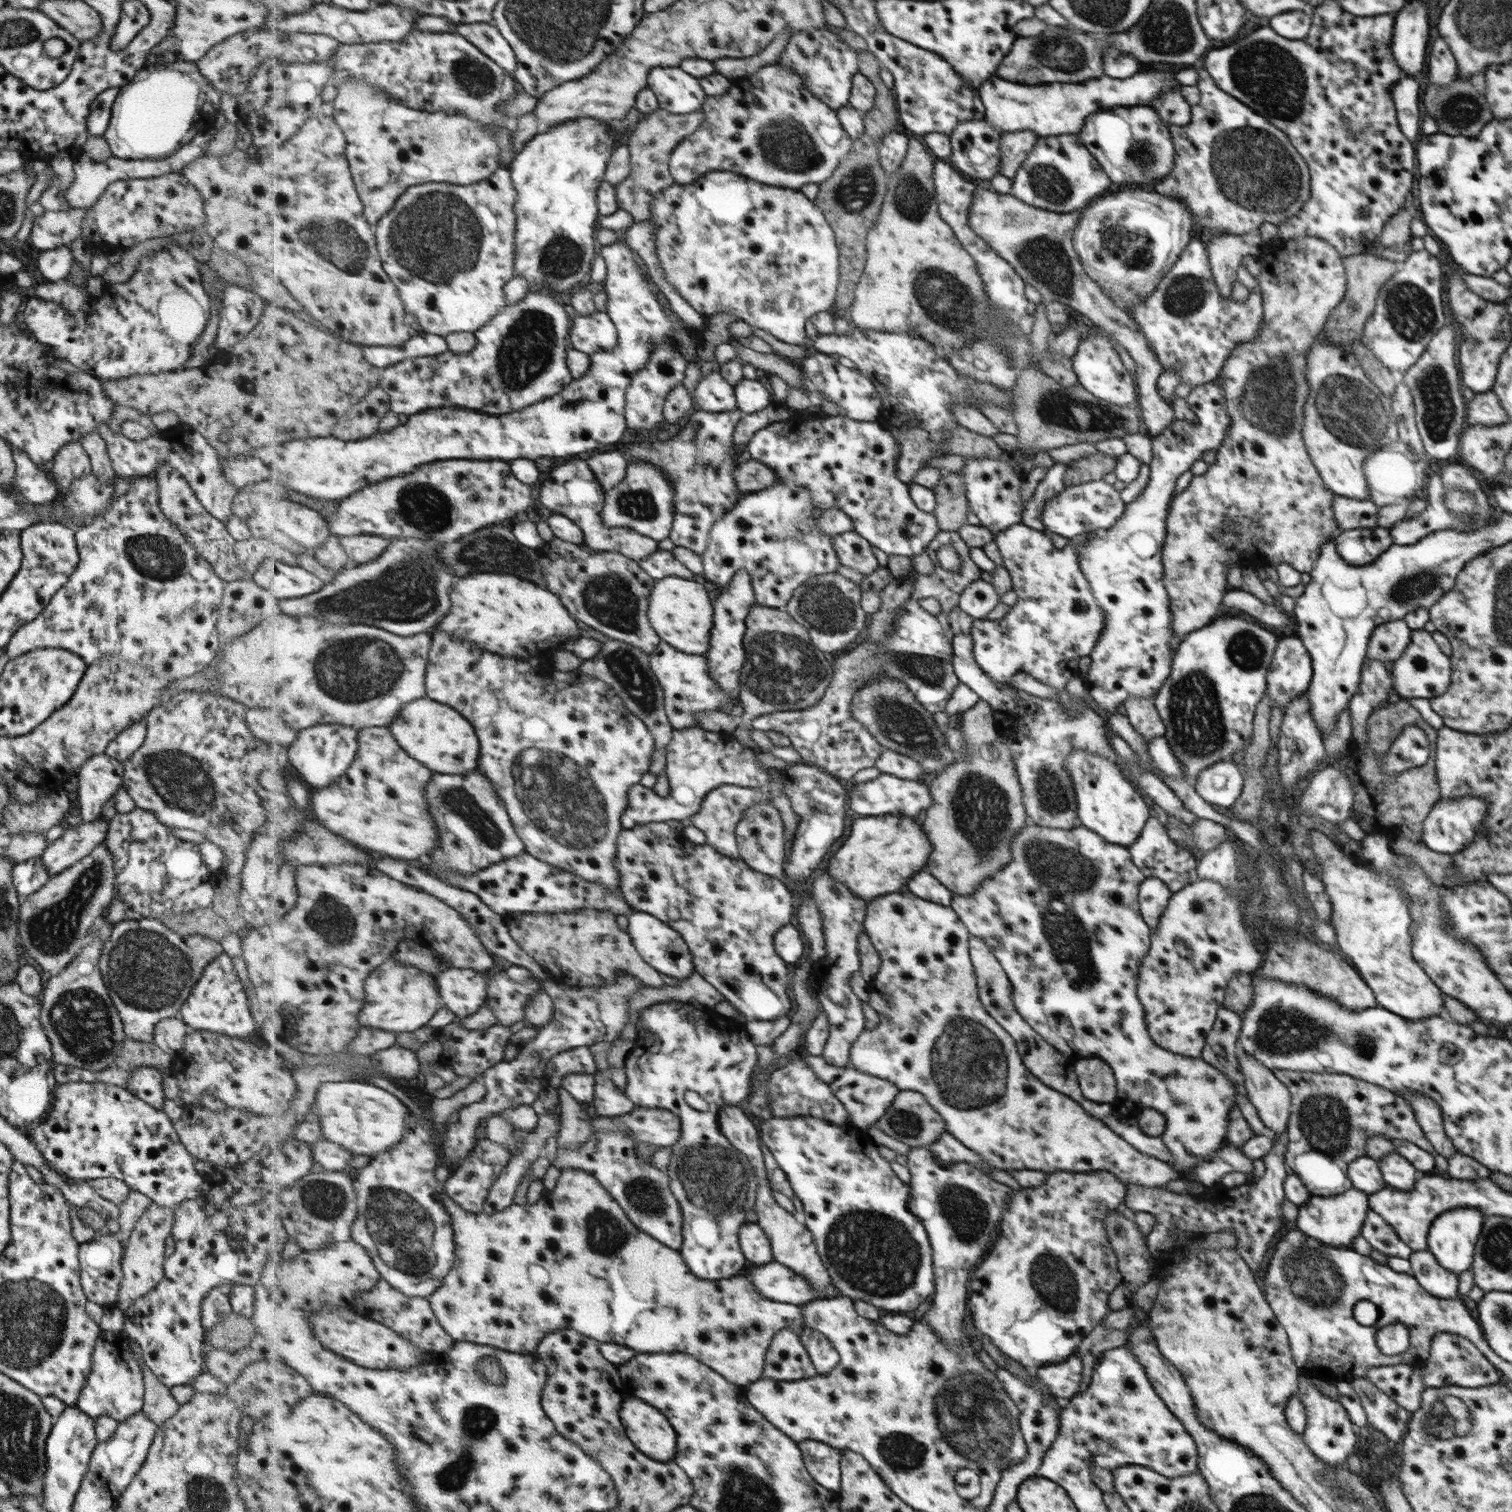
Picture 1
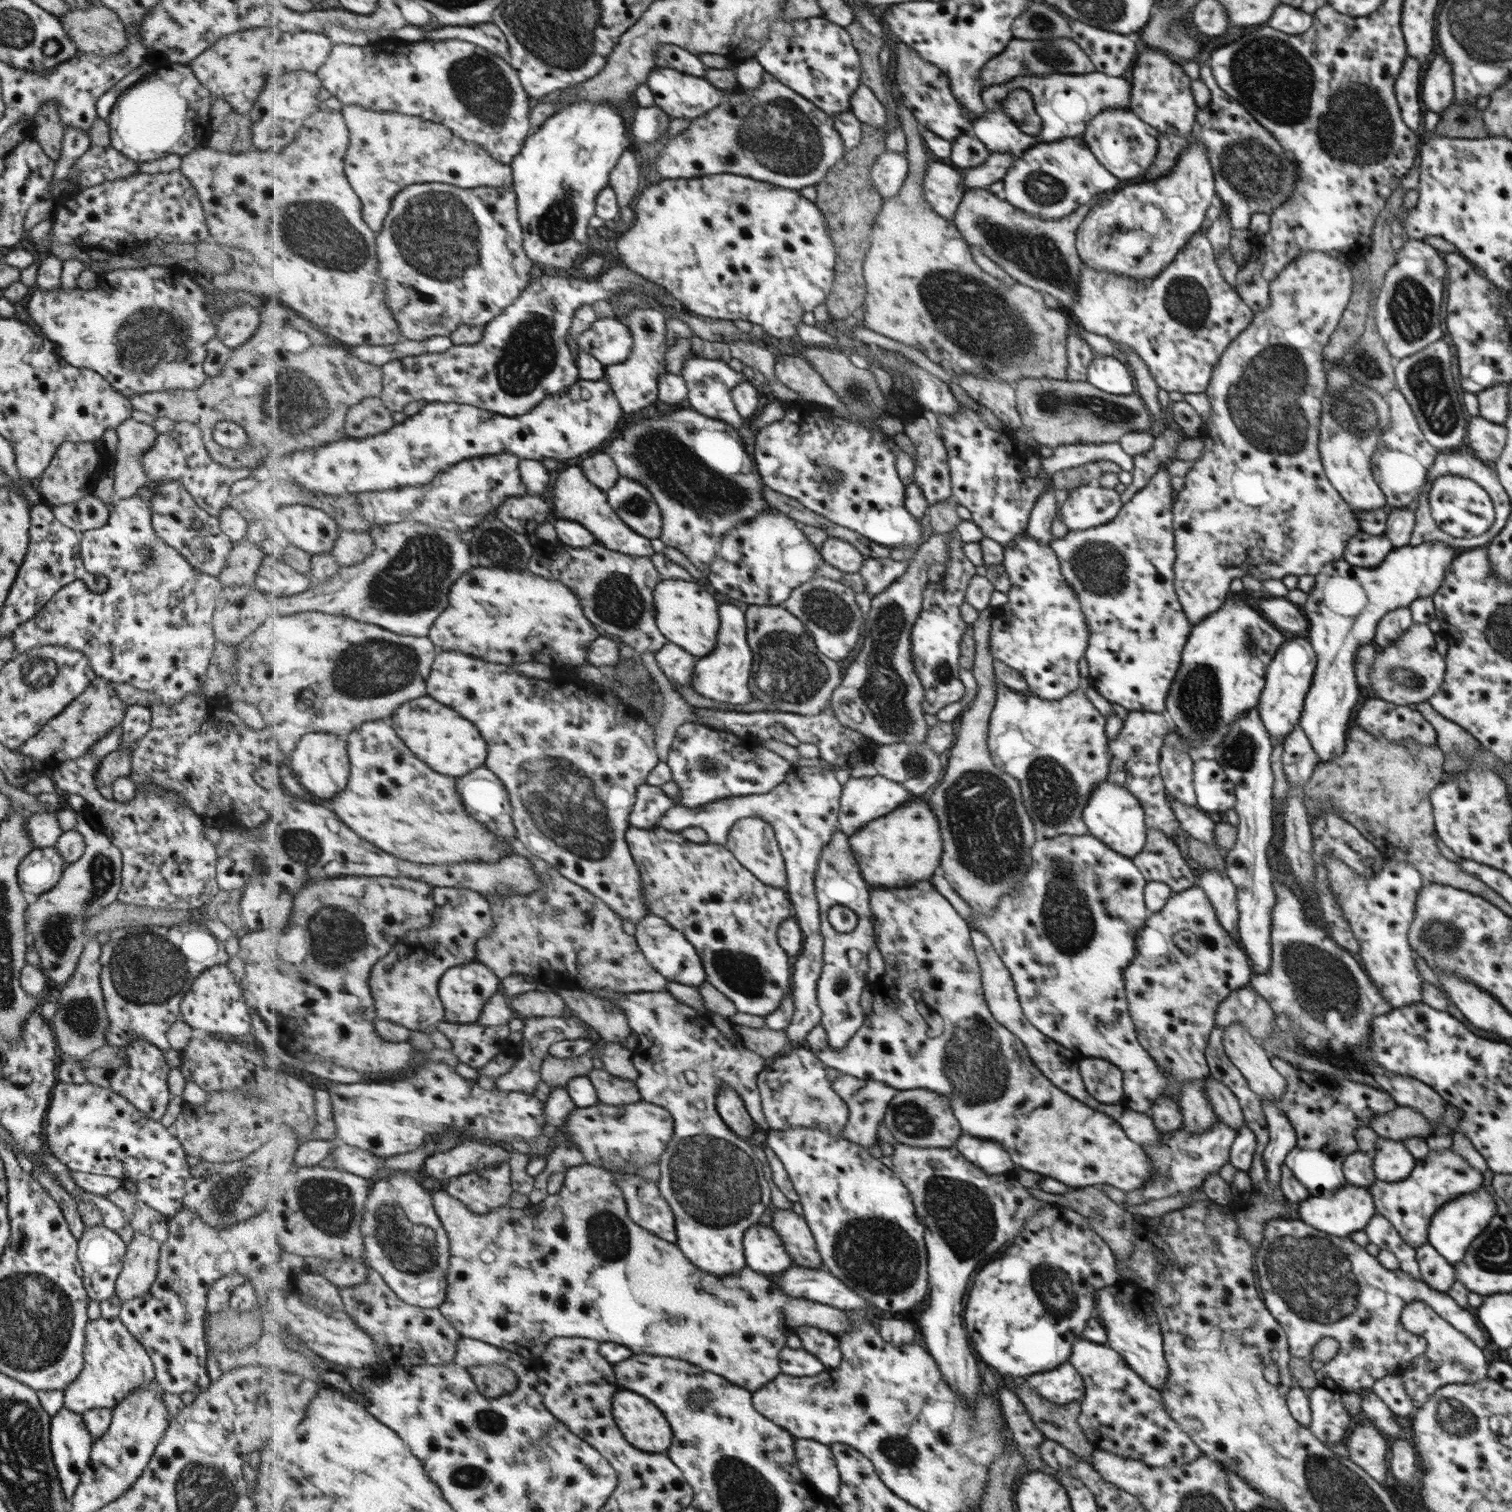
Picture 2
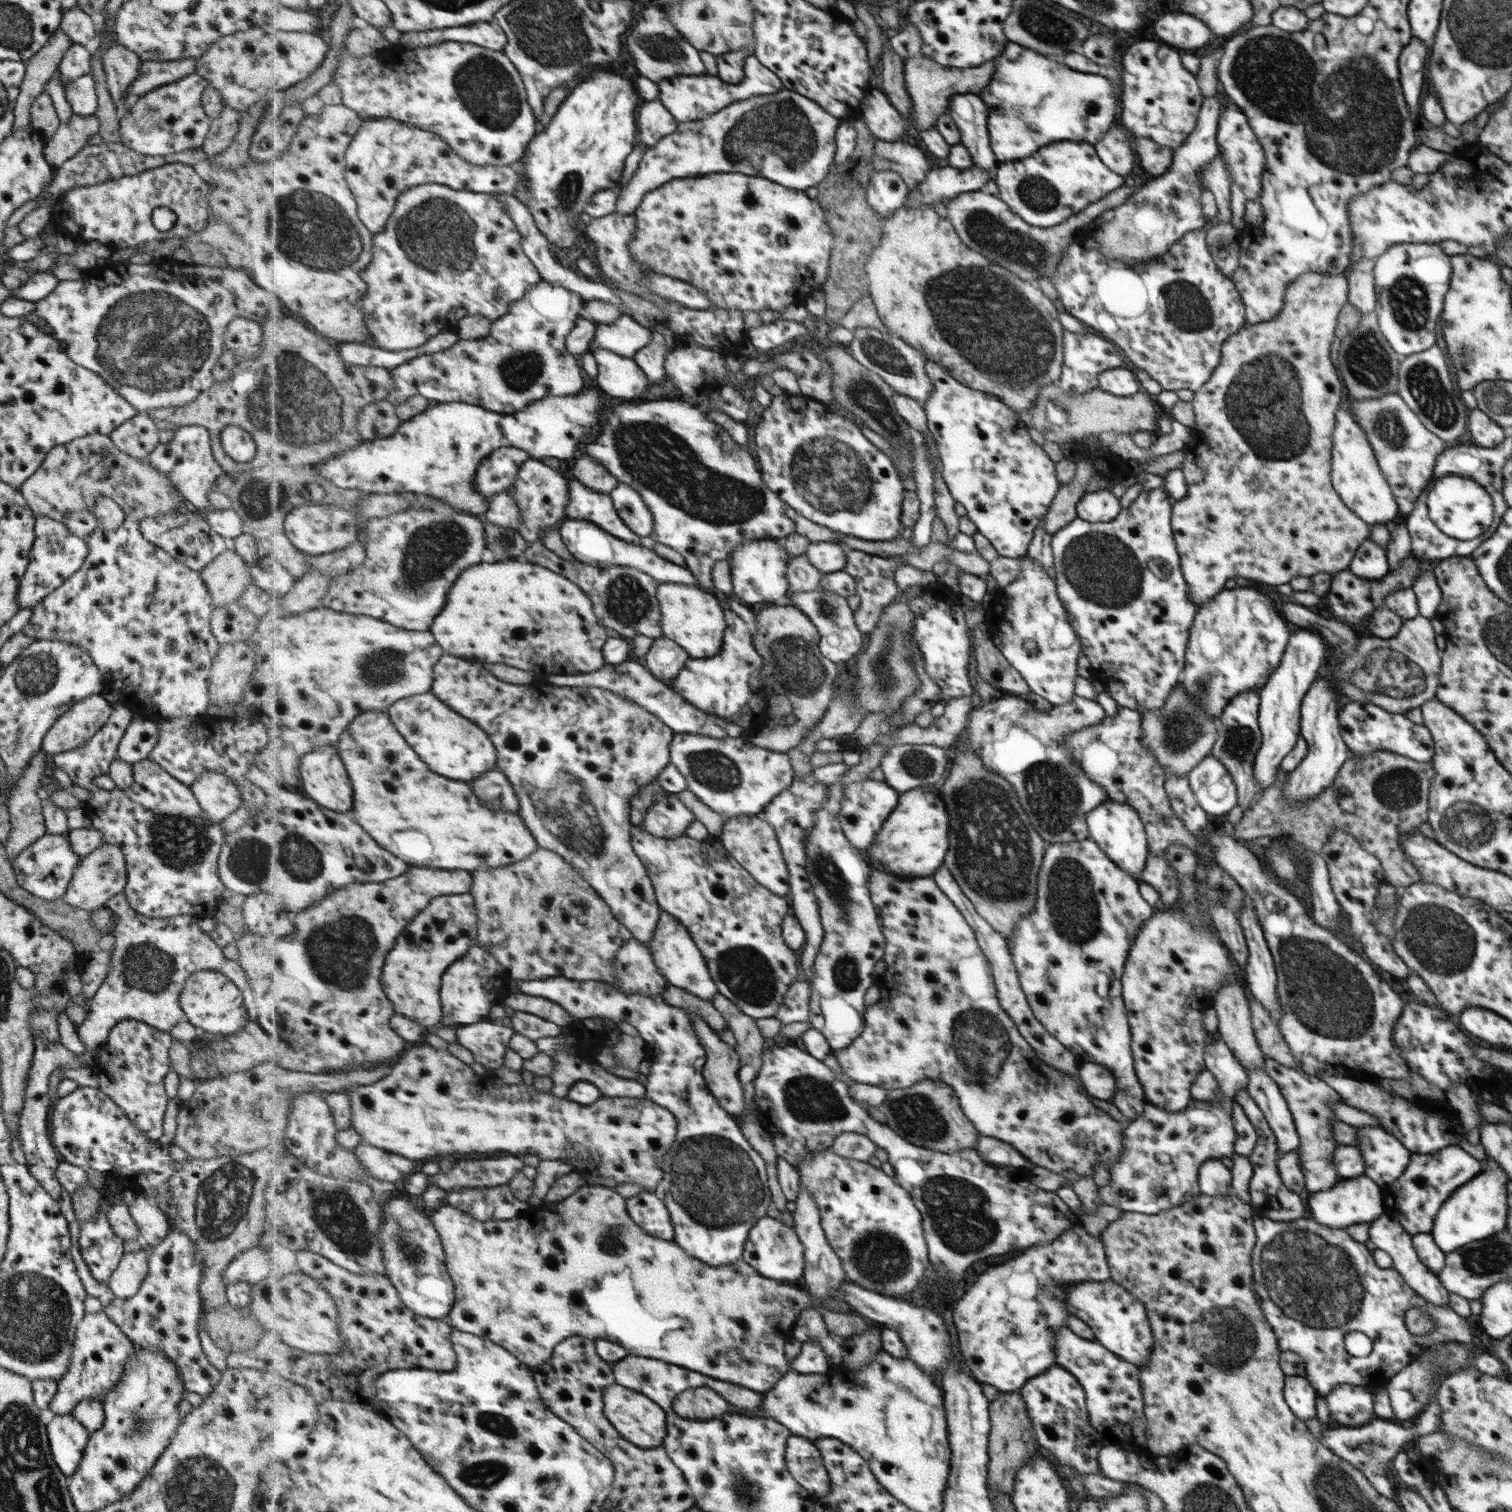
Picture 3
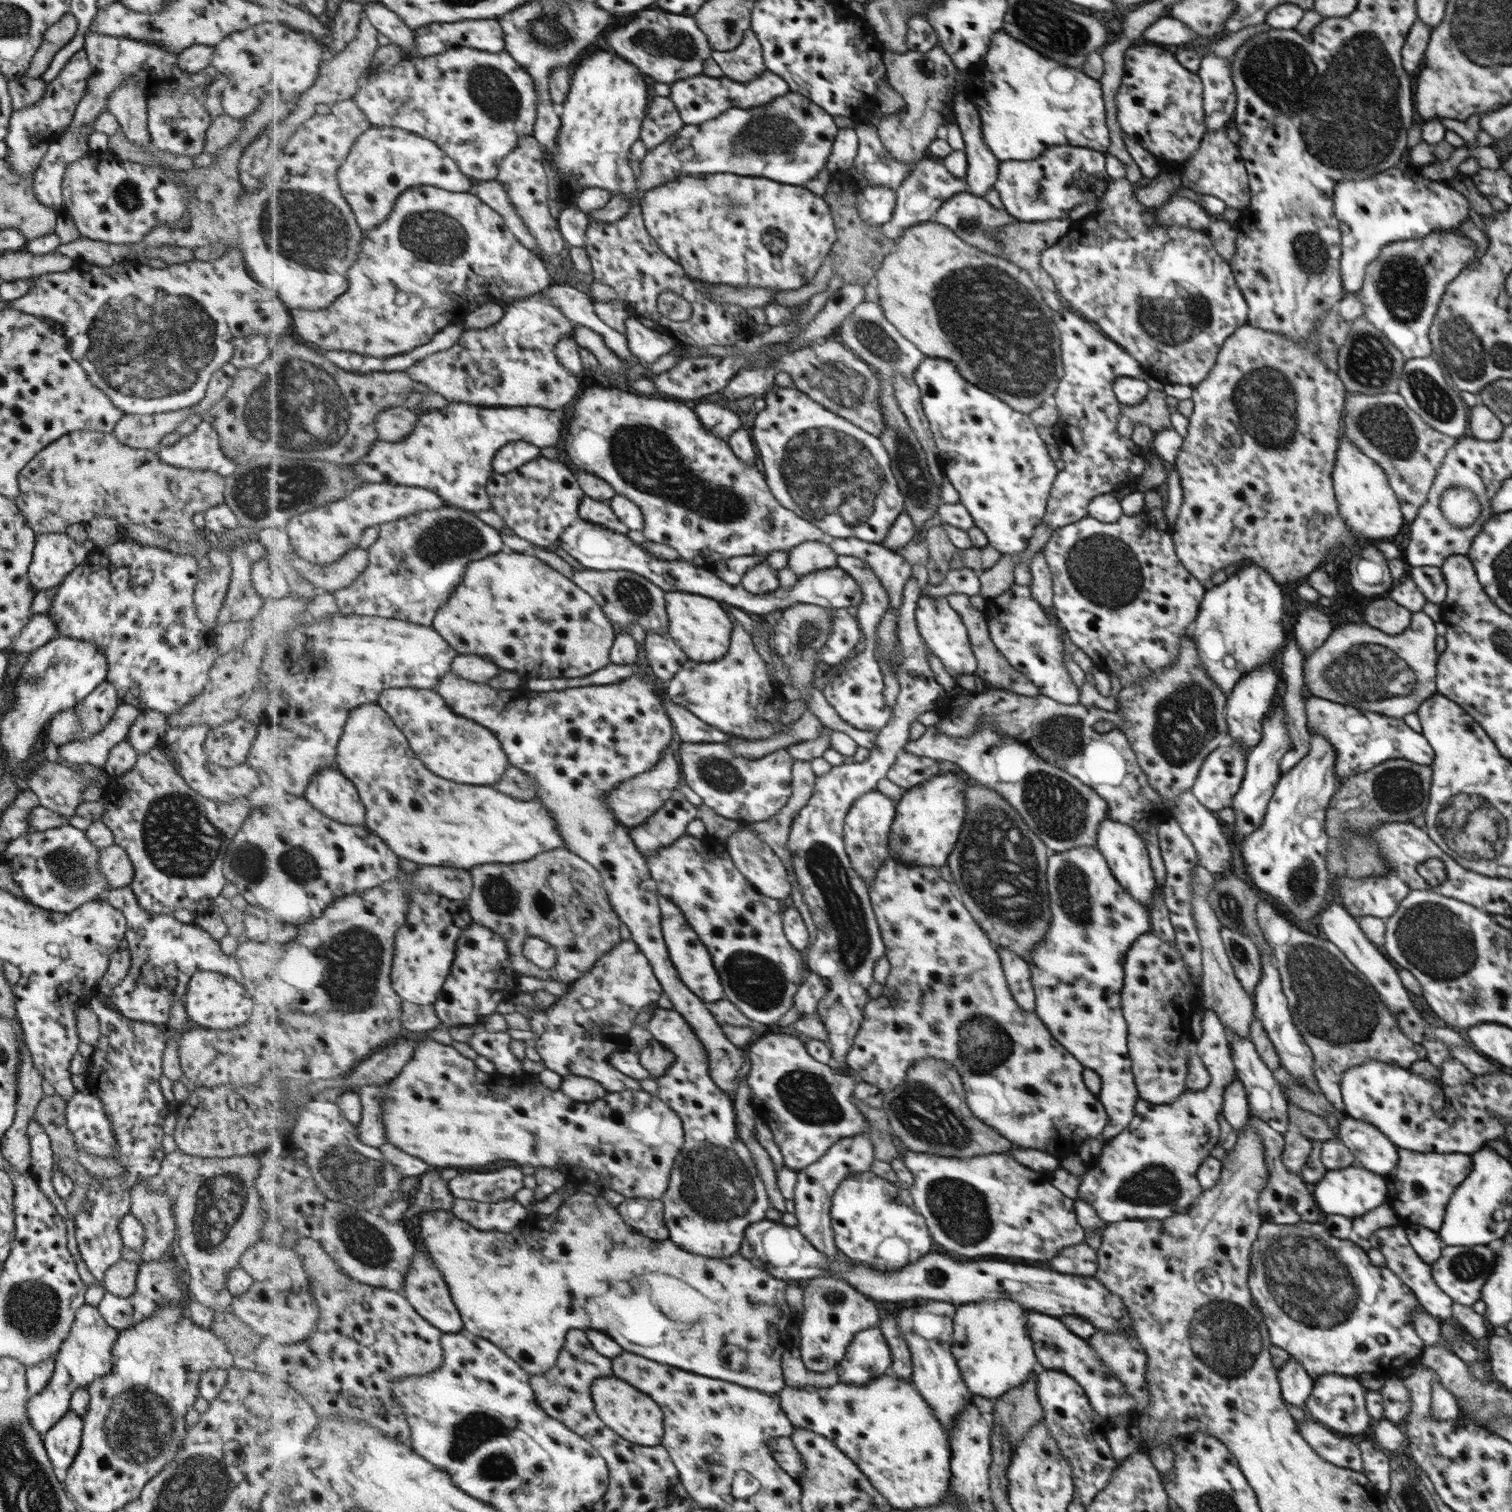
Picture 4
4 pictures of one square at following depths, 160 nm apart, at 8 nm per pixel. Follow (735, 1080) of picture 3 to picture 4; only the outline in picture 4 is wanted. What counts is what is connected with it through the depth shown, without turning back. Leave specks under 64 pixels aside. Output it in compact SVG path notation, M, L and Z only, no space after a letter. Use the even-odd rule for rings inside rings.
M450 670L438 686L438 692L449 706L461 716L476 720L485 725L502 742L508 754L510 764L531 775L538 784L537 798L554 814L559 830L566 840L565 848L588 860L602 874L605 890L622 922L629 928L632 940L639 946L653 965L653 970L660 980L665 994L669 996L672 1008L676 1009L692 1025L697 1036L704 1041L709 1054L709 1072L717 1086L730 1095L735 1095L735 1078L743 1068L744 1048L735 1046L723 1034L716 1016L701 997L681 980L680 973L673 964L664 939L659 888L648 867L648 860L632 839L631 828L617 820L616 813L609 807L609 796L626 780L636 778L656 766L663 759L663 754L673 740L673 721L669 716L662 698L656 688L657 681L643 675L624 678L621 683L580 686L569 688L565 692L539 692L516 690L497 690L488 683L473 682L463 676L457 676Z

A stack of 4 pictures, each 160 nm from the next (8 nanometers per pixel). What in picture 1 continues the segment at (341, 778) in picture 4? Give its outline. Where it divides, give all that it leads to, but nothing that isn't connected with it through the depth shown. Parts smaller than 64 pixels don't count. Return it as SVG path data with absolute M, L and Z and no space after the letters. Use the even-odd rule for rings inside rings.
M318 724L300 731L289 747L291 772L298 774L314 788L327 788L335 784L349 770L359 750L359 730L344 724Z

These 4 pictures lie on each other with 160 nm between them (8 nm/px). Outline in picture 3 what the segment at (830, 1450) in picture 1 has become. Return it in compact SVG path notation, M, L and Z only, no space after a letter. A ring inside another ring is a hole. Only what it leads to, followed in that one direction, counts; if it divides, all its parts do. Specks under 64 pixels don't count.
M792 1434L786 1453L789 1472L804 1488L819 1498L831 1494L831 1476L814 1441Z

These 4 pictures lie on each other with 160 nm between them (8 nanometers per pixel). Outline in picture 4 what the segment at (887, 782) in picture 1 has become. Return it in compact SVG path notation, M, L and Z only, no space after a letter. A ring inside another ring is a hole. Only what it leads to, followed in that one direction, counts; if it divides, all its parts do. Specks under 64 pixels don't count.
M878 789L861 796L849 811L844 828L844 839L853 868L869 884L876 878L886 860L892 858L889 852L890 835L896 820L895 803L889 796Z

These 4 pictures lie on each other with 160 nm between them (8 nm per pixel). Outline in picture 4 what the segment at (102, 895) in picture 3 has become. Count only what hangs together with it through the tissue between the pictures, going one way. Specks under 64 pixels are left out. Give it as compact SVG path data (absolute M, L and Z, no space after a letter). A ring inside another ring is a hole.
M113 844L98 851L98 871L105 877L106 889L127 886L132 881L134 870L123 847Z

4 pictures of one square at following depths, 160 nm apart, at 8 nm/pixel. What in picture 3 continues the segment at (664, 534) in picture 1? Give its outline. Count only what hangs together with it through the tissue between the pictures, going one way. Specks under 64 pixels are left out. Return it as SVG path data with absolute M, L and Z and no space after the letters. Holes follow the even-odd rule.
M619 483L619 486L611 491L610 496L614 500L617 513L624 518L633 532L641 537L652 537L655 532L655 519L637 490Z

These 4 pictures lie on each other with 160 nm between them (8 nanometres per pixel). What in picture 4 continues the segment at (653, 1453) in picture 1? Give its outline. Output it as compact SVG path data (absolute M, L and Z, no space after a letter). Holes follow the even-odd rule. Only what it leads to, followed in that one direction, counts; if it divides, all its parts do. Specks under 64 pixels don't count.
M615 1374L597 1379L592 1384L592 1397L596 1401L596 1411L601 1420L608 1424L622 1437L643 1446L659 1446L664 1444L666 1433L664 1427L664 1409L648 1394L641 1392L628 1381L620 1379Z

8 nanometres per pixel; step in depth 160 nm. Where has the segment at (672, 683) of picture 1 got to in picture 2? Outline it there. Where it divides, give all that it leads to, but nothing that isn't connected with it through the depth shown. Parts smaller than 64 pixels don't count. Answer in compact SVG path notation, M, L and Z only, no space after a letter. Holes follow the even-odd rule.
M668 642L655 656L659 667L664 670L668 679L675 684L692 686L695 668L699 658L686 652L678 644Z

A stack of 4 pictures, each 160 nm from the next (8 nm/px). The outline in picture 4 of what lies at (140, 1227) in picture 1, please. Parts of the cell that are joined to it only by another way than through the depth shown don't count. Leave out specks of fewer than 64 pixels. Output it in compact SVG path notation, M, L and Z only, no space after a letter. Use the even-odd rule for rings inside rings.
M121 1257L105 1270L102 1287L113 1296L127 1298L133 1291L140 1261L134 1262Z

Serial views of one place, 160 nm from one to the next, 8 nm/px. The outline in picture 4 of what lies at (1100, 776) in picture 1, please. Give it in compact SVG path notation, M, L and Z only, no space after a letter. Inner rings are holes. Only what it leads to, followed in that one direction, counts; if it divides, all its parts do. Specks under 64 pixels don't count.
M1107 816L1097 827L1095 848L1104 855L1108 867L1122 887L1149 910L1156 885L1153 882L1155 873L1151 872L1152 868L1149 868L1148 849L1139 833L1131 825L1121 824L1120 821Z

